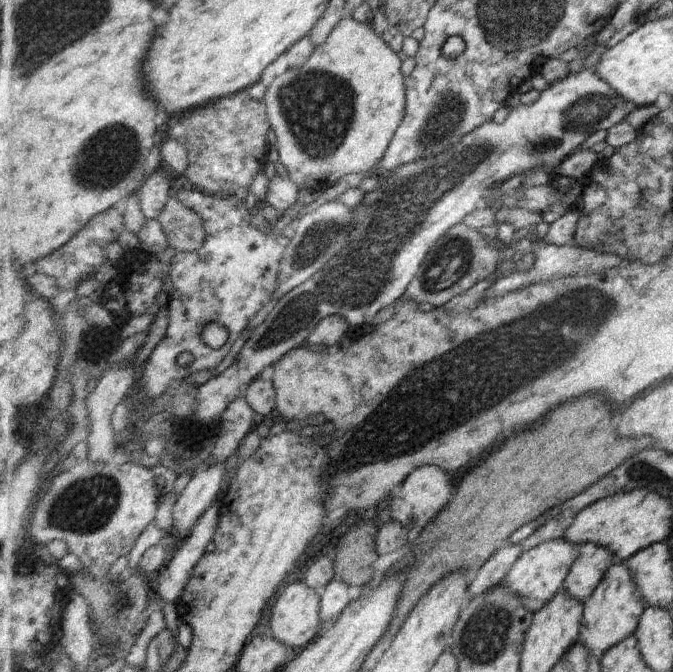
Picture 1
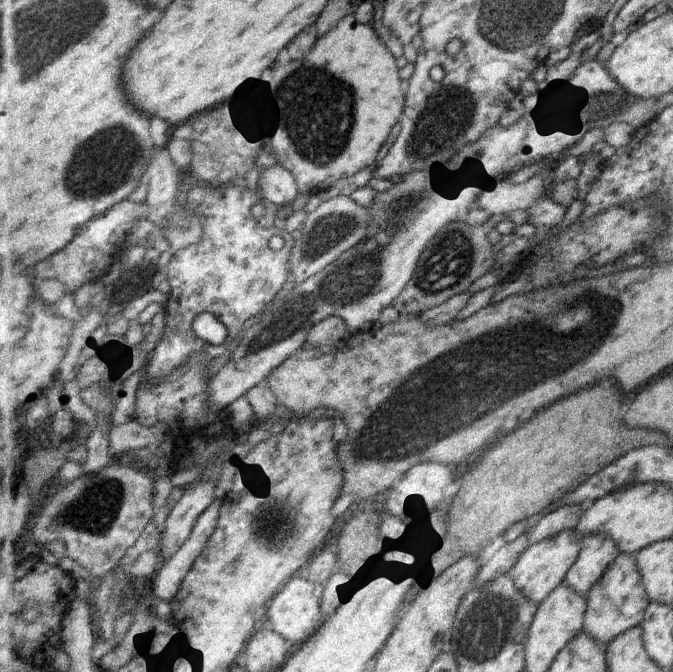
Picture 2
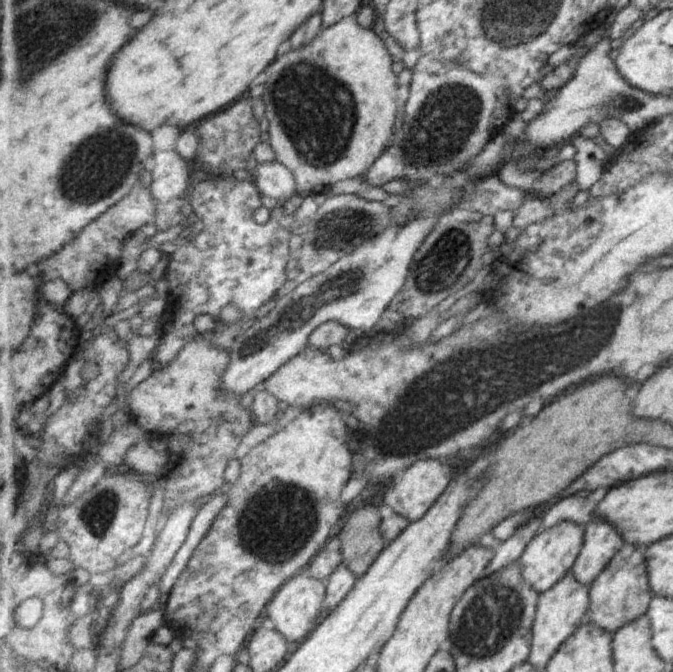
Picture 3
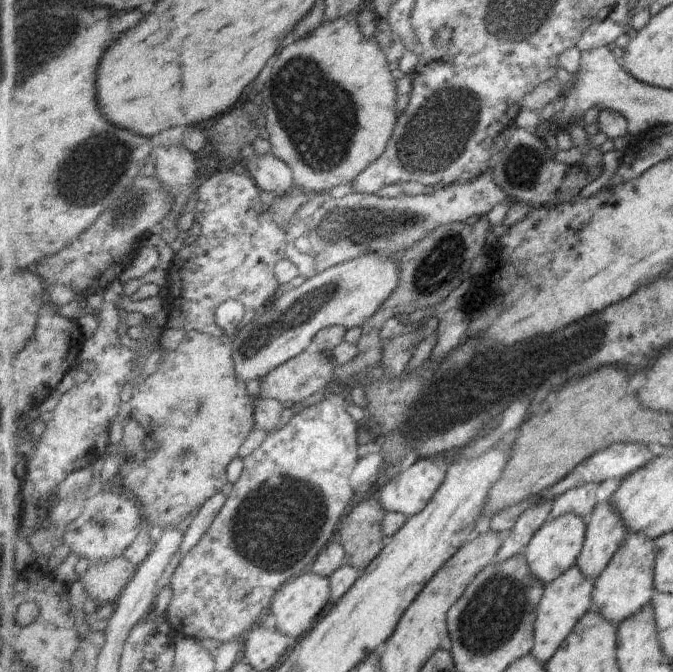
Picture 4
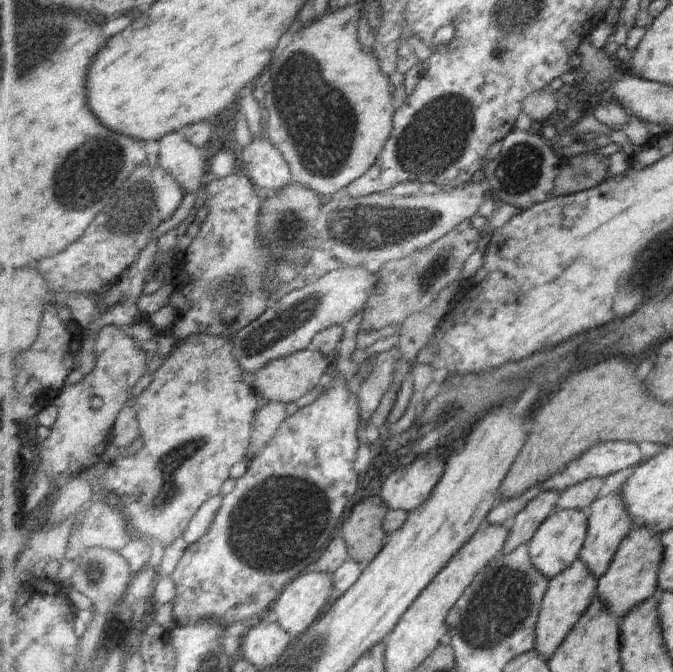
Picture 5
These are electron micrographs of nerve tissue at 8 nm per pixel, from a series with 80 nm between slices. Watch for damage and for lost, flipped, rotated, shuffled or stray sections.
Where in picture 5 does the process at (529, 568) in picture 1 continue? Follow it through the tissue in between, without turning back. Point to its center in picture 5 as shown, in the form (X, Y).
(559, 544)

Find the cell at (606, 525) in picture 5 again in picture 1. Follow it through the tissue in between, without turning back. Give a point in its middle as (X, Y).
(593, 563)

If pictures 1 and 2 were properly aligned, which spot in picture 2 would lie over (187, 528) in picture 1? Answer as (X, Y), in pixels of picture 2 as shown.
(187, 528)

